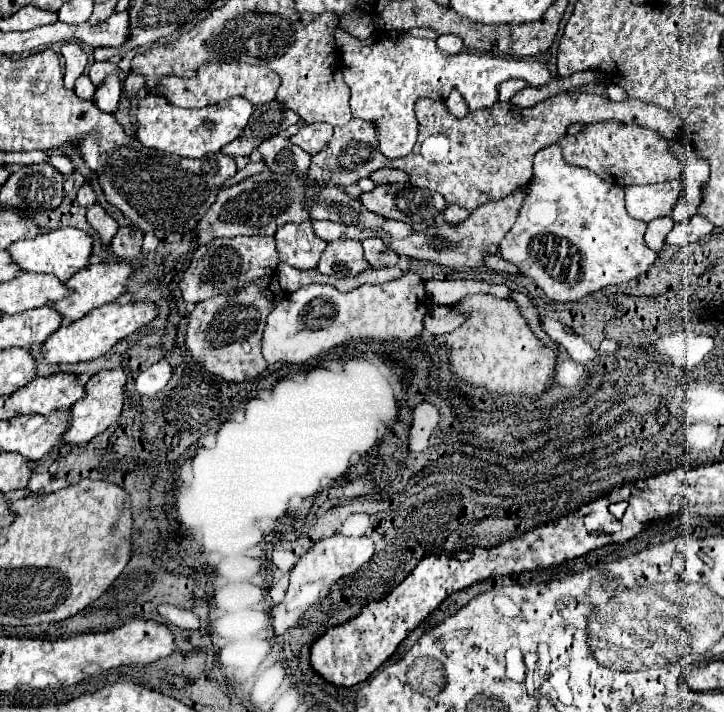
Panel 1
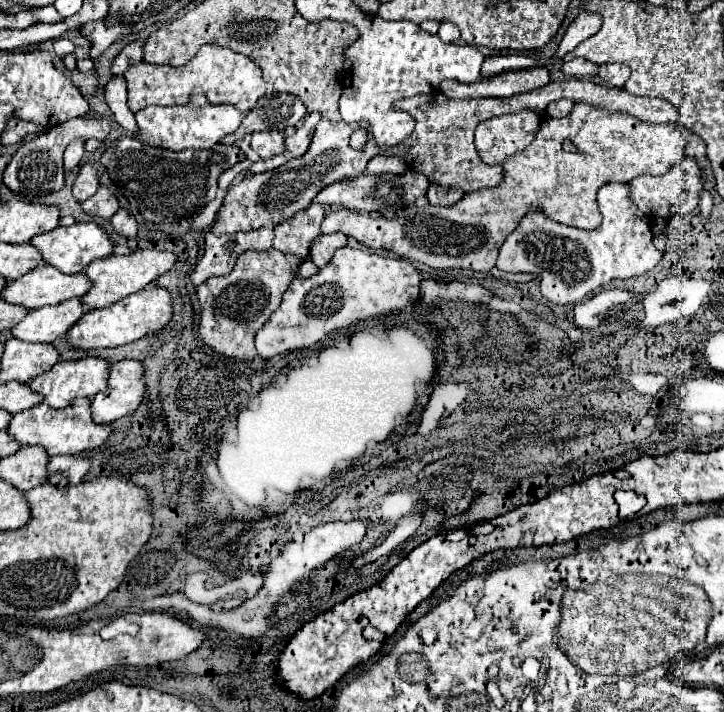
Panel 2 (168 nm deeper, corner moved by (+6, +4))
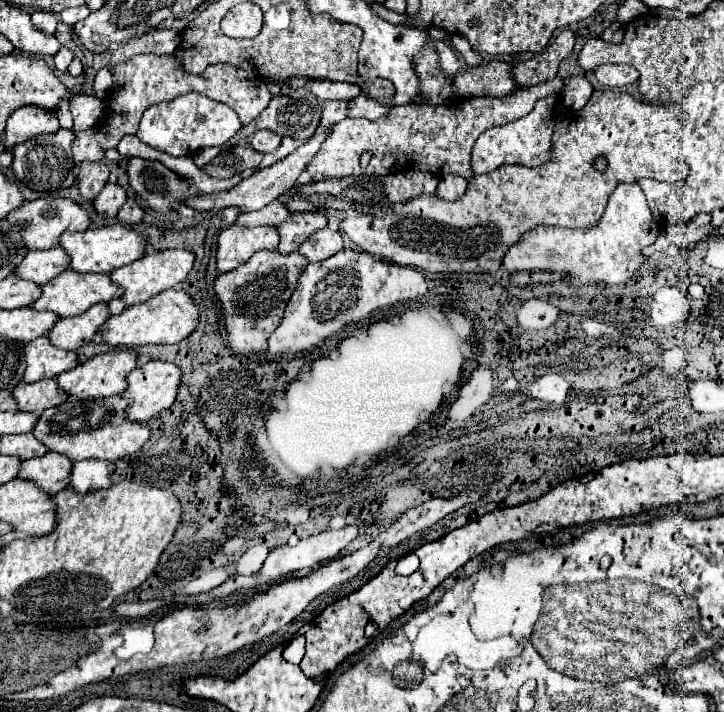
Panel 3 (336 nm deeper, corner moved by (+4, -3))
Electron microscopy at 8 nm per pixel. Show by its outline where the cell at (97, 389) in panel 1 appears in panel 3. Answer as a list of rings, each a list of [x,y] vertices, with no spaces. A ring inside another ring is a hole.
[[[149,361],[149,363],[133,369],[127,377],[129,387],[123,393],[125,399],[133,401],[133,405],[127,407],[127,419],[145,423],[151,417],[157,417],[157,413],[169,409],[175,403],[175,397],[177,397],[179,385],[181,385],[181,377],[183,377],[183,371],[177,365],[167,363],[167,361]]]

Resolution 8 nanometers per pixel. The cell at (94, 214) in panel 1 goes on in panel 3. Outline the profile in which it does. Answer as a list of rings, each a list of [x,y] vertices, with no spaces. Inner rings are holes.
[[[107,183],[101,189],[101,193],[97,195],[97,199],[93,201],[93,205],[95,205],[97,213],[113,219],[117,215],[117,211],[121,209],[121,205],[125,203],[125,199],[127,199],[127,193],[123,187],[119,187],[117,183]]]

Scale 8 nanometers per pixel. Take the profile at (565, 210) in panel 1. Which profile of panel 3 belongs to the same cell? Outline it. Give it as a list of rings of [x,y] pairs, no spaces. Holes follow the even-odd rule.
[[[621,183],[609,195],[609,203],[601,221],[589,229],[569,227],[535,227],[505,253],[503,269],[515,271],[563,271],[573,277],[573,283],[605,283],[619,285],[629,281],[643,265],[641,251],[655,243],[659,229],[651,217],[651,209],[637,183]]]

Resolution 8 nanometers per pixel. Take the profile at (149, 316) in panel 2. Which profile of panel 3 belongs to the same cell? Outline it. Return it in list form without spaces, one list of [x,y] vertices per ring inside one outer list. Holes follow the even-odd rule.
[[[165,289],[163,293],[151,297],[145,303],[127,307],[121,315],[111,315],[99,337],[111,347],[139,347],[149,343],[179,343],[189,337],[199,323],[199,307],[193,297],[183,289]]]

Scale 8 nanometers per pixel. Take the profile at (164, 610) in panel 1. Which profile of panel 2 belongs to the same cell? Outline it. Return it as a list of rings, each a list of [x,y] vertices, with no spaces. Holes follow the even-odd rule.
[[[357,520],[347,522],[347,524],[345,522],[329,522],[325,526],[313,528],[311,532],[305,534],[303,542],[287,544],[283,554],[271,562],[271,568],[265,574],[263,590],[255,598],[243,602],[239,608],[233,608],[233,610],[209,610],[203,606],[195,606],[185,594],[173,594],[173,596],[161,596],[161,598],[149,600],[145,604],[145,608],[147,610],[161,610],[161,612],[171,612],[171,610],[183,612],[185,616],[189,616],[199,626],[219,626],[223,630],[231,630],[231,632],[235,632],[239,636],[247,636],[247,638],[263,636],[275,622],[275,608],[279,606],[281,598],[285,594],[289,594],[293,590],[293,586],[297,586],[313,570],[325,566],[325,562],[329,562],[335,556],[339,556],[341,552],[357,546],[363,538],[365,538],[365,526]]]

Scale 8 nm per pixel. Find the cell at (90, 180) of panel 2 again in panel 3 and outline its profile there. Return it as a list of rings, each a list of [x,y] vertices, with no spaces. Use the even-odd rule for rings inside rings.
[[[89,161],[79,165],[79,191],[85,199],[93,201],[109,179],[109,167],[101,161]]]

